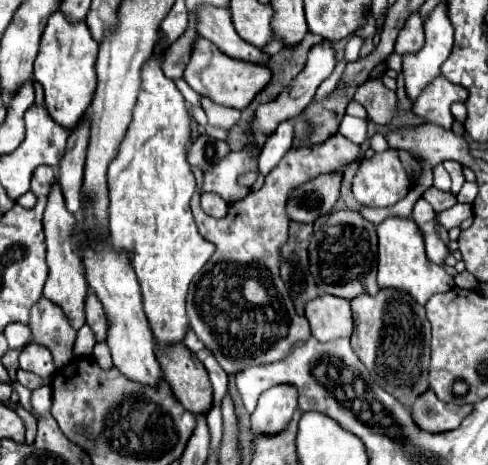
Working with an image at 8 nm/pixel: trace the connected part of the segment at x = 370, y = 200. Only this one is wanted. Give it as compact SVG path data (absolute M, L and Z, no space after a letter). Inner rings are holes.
M388 148L384 152L376 152L372 158L362 158L360 160L358 170L354 174L354 180L352 180L352 192L354 192L354 198L362 206L384 208L384 206L392 206L398 200L402 200L410 192L412 184L414 182L410 180L410 174L402 166L396 148Z

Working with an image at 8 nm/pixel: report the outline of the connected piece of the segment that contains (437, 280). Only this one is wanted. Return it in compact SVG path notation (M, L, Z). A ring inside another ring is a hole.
M386 218L378 224L378 286L396 288L414 296L416 302L426 304L430 296L446 292L454 286L452 274L444 266L436 266L426 258L424 238L412 218Z

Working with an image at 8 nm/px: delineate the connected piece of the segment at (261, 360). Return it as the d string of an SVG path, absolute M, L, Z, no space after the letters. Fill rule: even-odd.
M336 134L320 144L290 148L266 176L264 186L258 192L250 190L248 196L230 202L224 218L206 214L200 208L198 196L192 198L190 206L198 232L216 244L216 252L196 280L192 280L186 308L192 330L214 354L224 372L240 372L250 366L284 360L296 342L308 340L308 320L296 314L294 302L280 278L280 248L288 240L290 226L290 216L286 214L288 192L324 172L342 170L356 158L360 158L358 144Z

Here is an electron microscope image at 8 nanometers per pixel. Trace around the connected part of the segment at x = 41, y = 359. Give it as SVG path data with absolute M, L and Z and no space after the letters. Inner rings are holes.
M30 344L22 350L22 368L42 378L50 378L54 370L52 354L48 352L48 348L40 348L40 344Z

